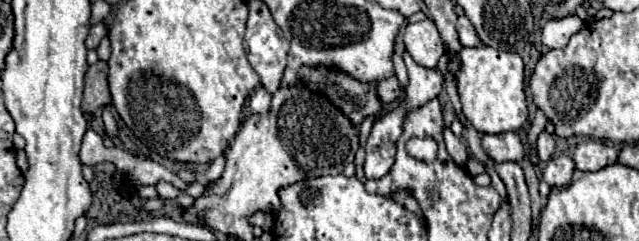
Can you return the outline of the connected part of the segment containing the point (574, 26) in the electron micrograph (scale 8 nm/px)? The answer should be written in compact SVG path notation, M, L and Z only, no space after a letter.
M566 17L560 21L548 21L542 29L542 45L546 45L548 49L556 49L556 47L564 47L568 43L568 39L578 33L584 27L584 21L580 17Z

